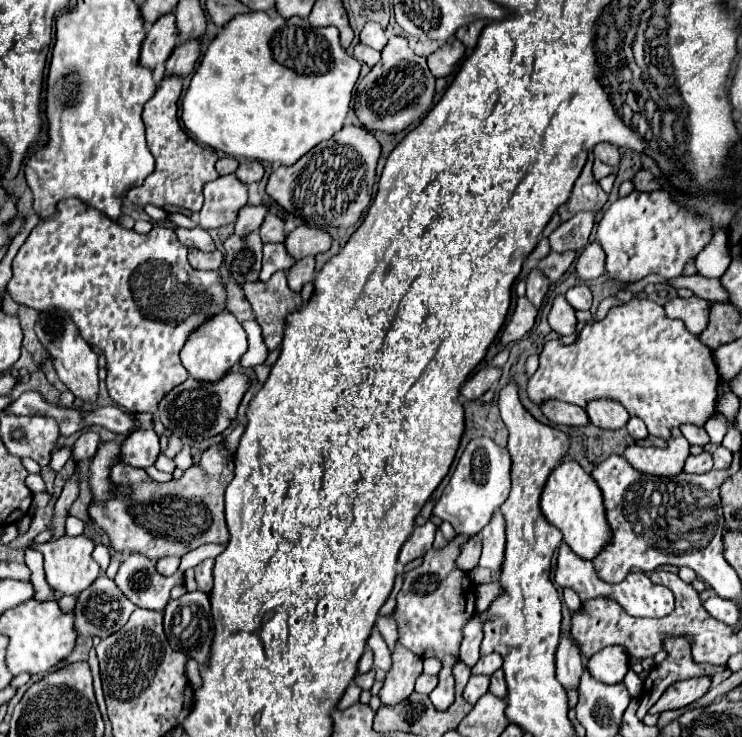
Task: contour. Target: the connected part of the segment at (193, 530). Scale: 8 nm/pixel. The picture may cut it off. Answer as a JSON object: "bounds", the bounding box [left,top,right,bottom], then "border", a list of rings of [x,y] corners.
{"bounds":[88,442,234,560],"border":[[[224,442],[204,450],[198,466],[190,466],[180,480],[166,484],[156,484],[144,470],[118,462],[110,470],[110,480],[116,486],[128,486],[130,494],[116,494],[104,504],[90,504],[88,514],[108,534],[112,548],[118,552],[138,552],[150,560],[184,556],[204,544],[226,544],[230,540],[224,520],[224,490],[232,476],[234,456]]]}

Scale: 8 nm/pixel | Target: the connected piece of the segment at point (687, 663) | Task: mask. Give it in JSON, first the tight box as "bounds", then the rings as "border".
{"bounds":[638,636,726,718],"border":[[[666,636],[664,650],[668,652],[668,658],[664,662],[656,664],[644,682],[638,718],[646,716],[646,712],[658,702],[658,698],[666,692],[666,688],[670,684],[674,684],[678,680],[694,678],[694,676],[714,676],[716,672],[726,670],[726,666],[696,664],[690,654],[690,650],[692,650],[690,640],[684,636]]]}

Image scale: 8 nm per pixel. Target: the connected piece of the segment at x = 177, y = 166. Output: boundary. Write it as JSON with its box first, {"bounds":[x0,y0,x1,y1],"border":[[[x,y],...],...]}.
{"bounds":[126,76,218,212],"border":[[[164,76],[154,96],[146,102],[142,120],[146,124],[146,140],[148,148],[156,158],[154,172],[144,180],[144,184],[130,188],[126,198],[136,206],[154,204],[158,208],[172,206],[172,208],[186,208],[190,212],[200,212],[202,208],[202,188],[206,182],[216,180],[218,172],[214,168],[218,154],[210,148],[202,148],[196,144],[188,134],[180,128],[178,122],[178,98],[182,94],[182,78],[178,76]]]}

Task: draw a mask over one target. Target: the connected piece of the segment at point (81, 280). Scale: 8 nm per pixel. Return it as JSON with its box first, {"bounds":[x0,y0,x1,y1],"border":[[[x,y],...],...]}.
{"bounds":[8,198,226,414],"border":[[[76,198],[60,200],[56,212],[36,224],[18,250],[12,272],[8,292],[14,302],[36,310],[60,306],[72,316],[82,338],[102,348],[108,360],[106,386],[110,398],[132,414],[156,414],[158,402],[188,378],[178,358],[184,340],[194,328],[226,308],[226,290],[218,272],[194,270],[186,260],[186,246],[172,228],[154,226],[148,234],[136,234]]]}

